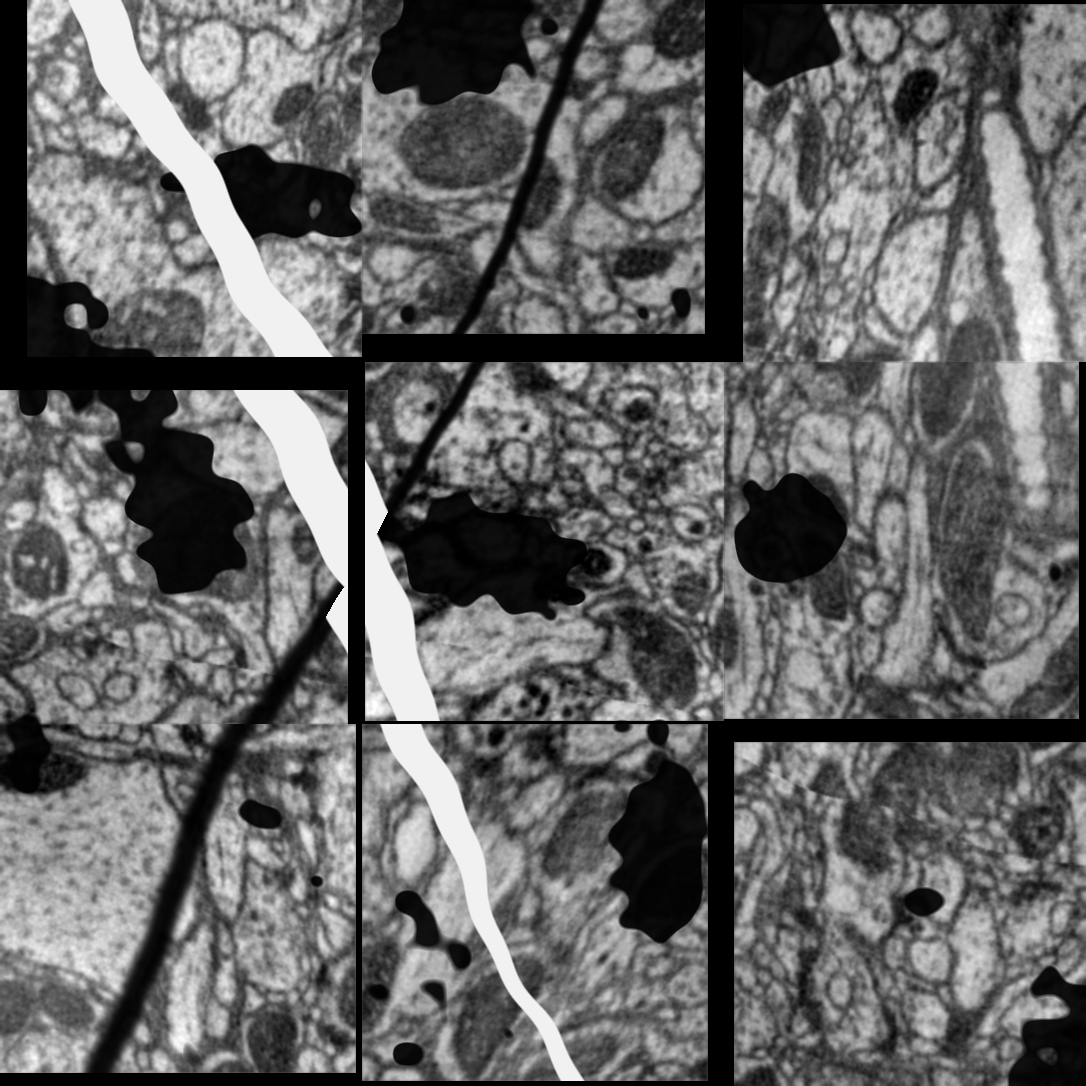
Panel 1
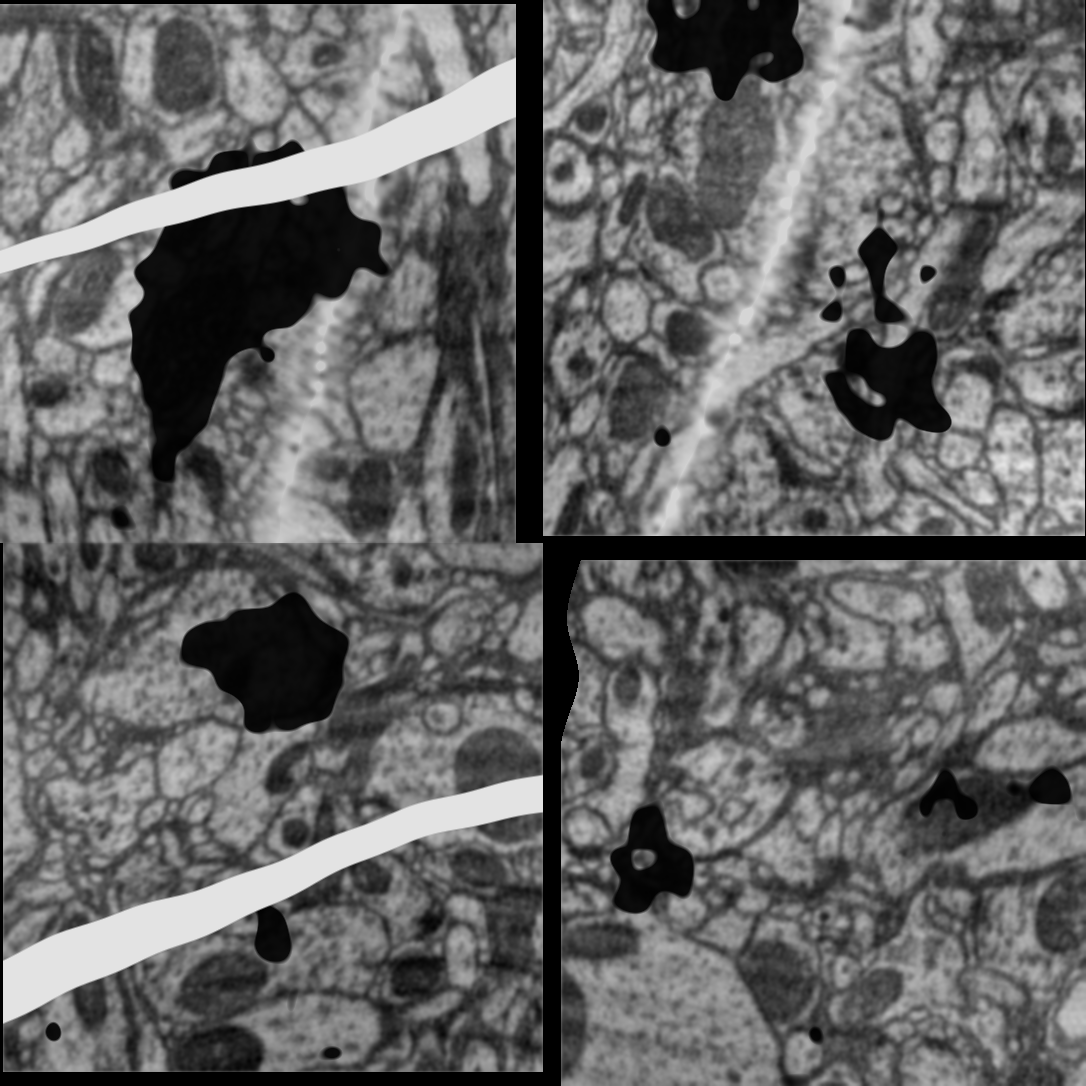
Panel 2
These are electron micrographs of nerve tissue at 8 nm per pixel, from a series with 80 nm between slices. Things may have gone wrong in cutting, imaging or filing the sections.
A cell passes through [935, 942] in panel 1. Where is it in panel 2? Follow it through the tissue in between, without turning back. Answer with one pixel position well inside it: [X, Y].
[960, 450]

